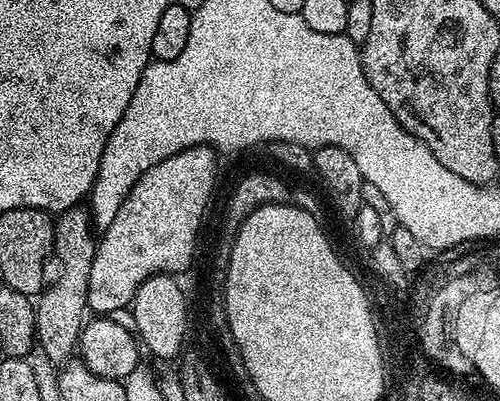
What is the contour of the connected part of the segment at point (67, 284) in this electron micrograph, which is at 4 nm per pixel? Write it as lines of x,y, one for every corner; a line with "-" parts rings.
75,207
57,214
53,256
56,261
58,257
58,281
51,280
36,301
36,345
41,353
48,355
54,366
61,367
71,360
82,340
82,326
88,320
85,315
88,313
88,279
92,275
92,259
96,259
98,243
89,208

